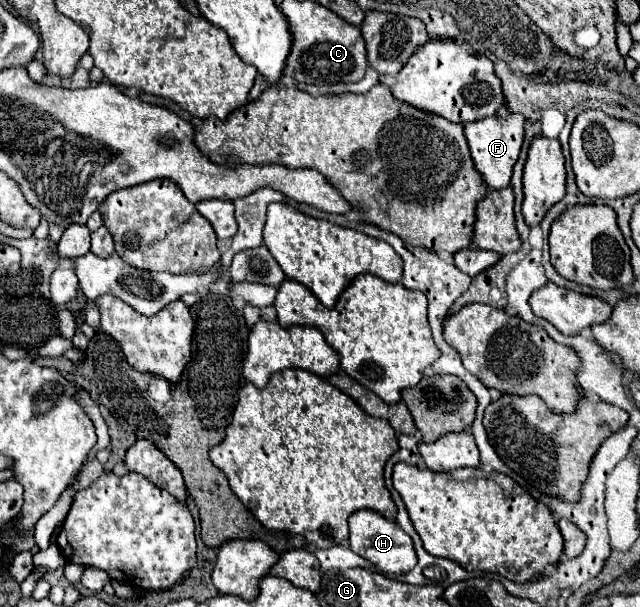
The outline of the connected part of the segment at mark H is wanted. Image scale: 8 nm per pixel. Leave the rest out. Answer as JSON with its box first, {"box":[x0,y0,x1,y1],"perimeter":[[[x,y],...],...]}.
{"box":[348,510,416,574],"perimeter":[[[358,510],[348,518],[350,524],[350,548],[370,560],[384,574],[408,574],[416,566],[416,552],[412,546],[412,538],[394,522],[372,510]]]}

